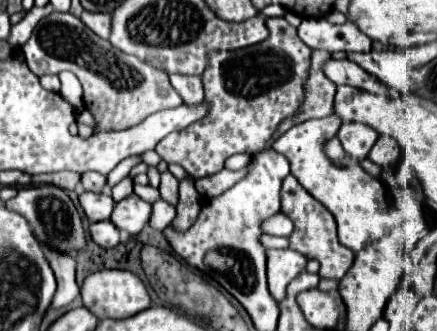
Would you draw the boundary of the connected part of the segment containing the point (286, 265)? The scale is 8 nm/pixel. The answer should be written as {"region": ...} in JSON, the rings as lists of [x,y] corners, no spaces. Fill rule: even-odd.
{"region":[[[268,249],[268,291],[276,301],[282,301],[286,295],[286,285],[304,273],[308,259],[292,249]]]}

